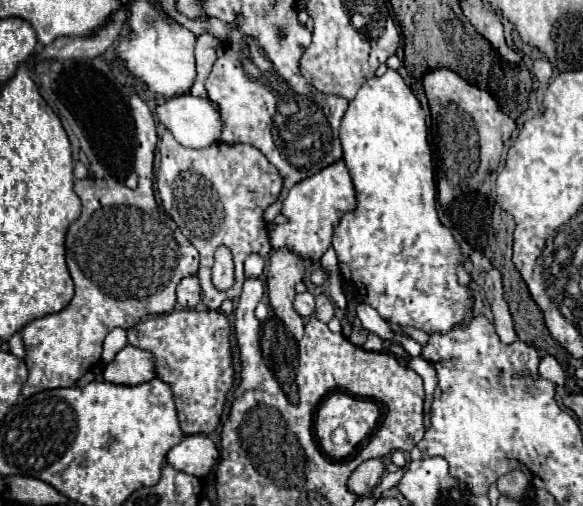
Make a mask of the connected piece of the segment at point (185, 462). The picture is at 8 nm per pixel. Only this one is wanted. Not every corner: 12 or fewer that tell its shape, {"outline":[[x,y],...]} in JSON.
{"outline":[[186,435],[168,451],[178,471],[204,477],[218,449],[204,435]]}

